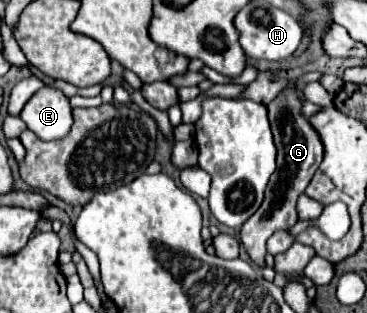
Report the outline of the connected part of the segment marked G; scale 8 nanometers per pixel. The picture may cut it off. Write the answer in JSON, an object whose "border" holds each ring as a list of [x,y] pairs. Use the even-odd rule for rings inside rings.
{"border":[[[284,92],[278,96],[274,102],[268,104],[268,118],[272,124],[272,134],[274,134],[274,144],[278,148],[278,158],[276,158],[276,170],[270,176],[270,182],[266,186],[264,202],[262,206],[244,222],[240,228],[240,240],[254,264],[260,268],[266,266],[266,242],[268,238],[278,232],[278,230],[288,230],[290,226],[296,224],[296,202],[298,196],[304,192],[306,184],[318,170],[322,162],[322,142],[318,140],[318,134],[314,134],[314,128],[310,128],[308,118],[300,114],[300,102],[294,96],[294,92]]]}

